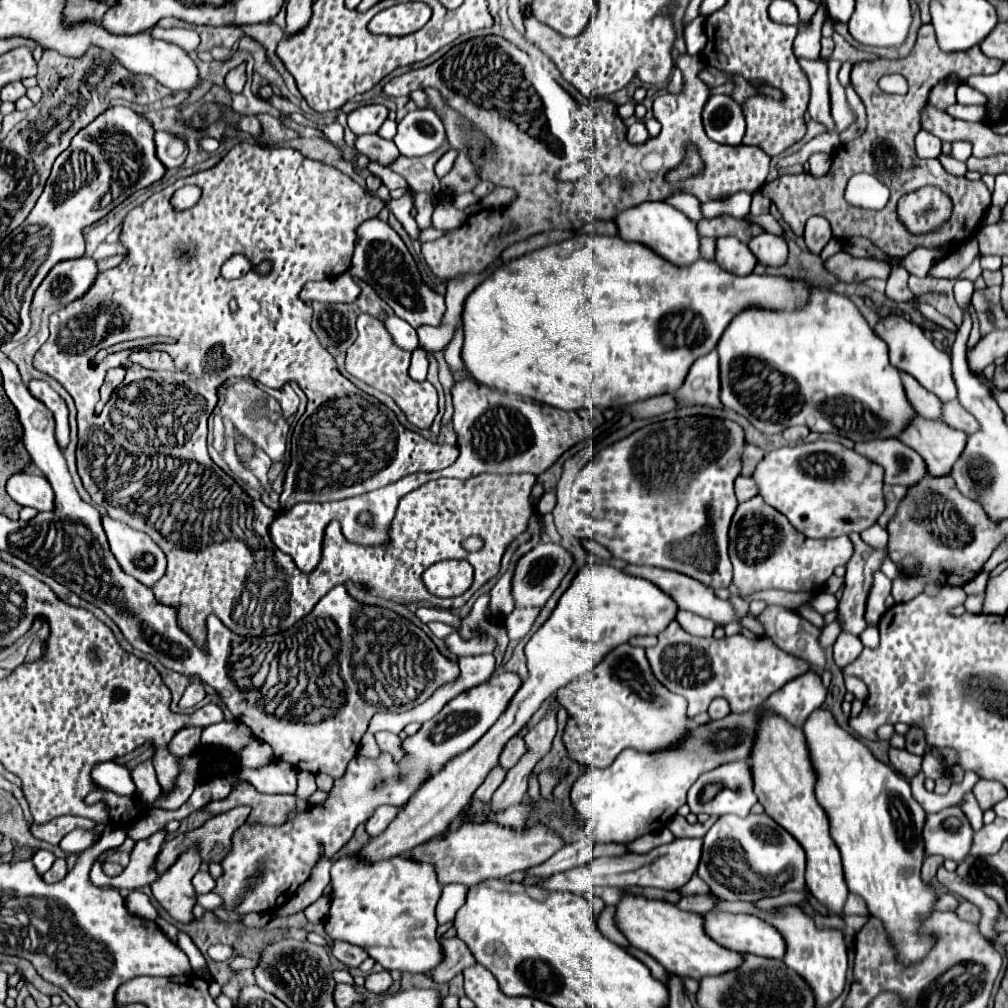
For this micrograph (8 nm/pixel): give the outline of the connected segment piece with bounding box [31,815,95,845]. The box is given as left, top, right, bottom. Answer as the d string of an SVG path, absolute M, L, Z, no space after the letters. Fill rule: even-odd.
M63 815L63 817L55 817L53 821L45 823L45 825L33 825L31 833L37 839L43 839L51 845L57 845L69 831L73 829L95 829L95 823L91 819L83 819L83 817L73 817L73 815Z

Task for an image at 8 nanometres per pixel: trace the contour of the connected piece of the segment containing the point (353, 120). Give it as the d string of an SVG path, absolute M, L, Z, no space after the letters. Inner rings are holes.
M365 105L347 115L347 125L355 135L377 133L381 123L387 119L385 105Z

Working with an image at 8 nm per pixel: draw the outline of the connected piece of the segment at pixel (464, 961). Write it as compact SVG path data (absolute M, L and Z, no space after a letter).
M451 937L451 939L441 939L443 945L443 963L433 969L429 975L443 983L443 981L451 981L455 975L463 973L465 969L469 969L471 965L477 963L477 959L473 957L473 953L467 949L467 945L463 945L463 941L459 941L459 937Z

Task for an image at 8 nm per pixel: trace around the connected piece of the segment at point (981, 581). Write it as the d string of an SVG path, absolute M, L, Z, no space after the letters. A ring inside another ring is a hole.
M980 572L973 580L963 586L963 590L969 595L977 595L984 591L989 578L989 573Z

